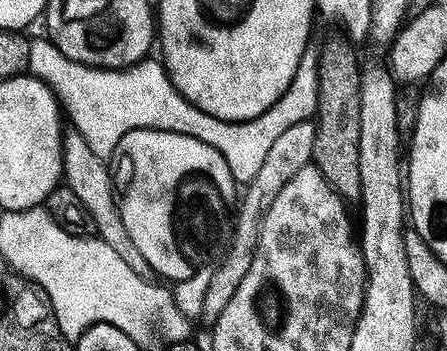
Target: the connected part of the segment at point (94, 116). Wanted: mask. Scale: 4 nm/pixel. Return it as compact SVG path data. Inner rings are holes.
M37 39L31 47L29 73L56 93L68 120L70 117L77 124L74 125L76 132L87 139L87 147L91 147L99 159L112 162L117 156L119 143L123 143L131 131L167 131L175 135L187 135L191 139L199 139L199 143L207 143L207 147L215 147L219 155L227 159L233 181L241 184L241 187L248 187L259 175L271 147L291 127L304 121L312 122L317 116L321 67L316 52L305 54L291 87L281 96L279 103L259 115L259 119L250 121L220 121L215 115L207 115L192 105L175 87L164 64L160 60L153 60L143 60L130 69L93 69L67 59L67 55L63 55L52 40Z

